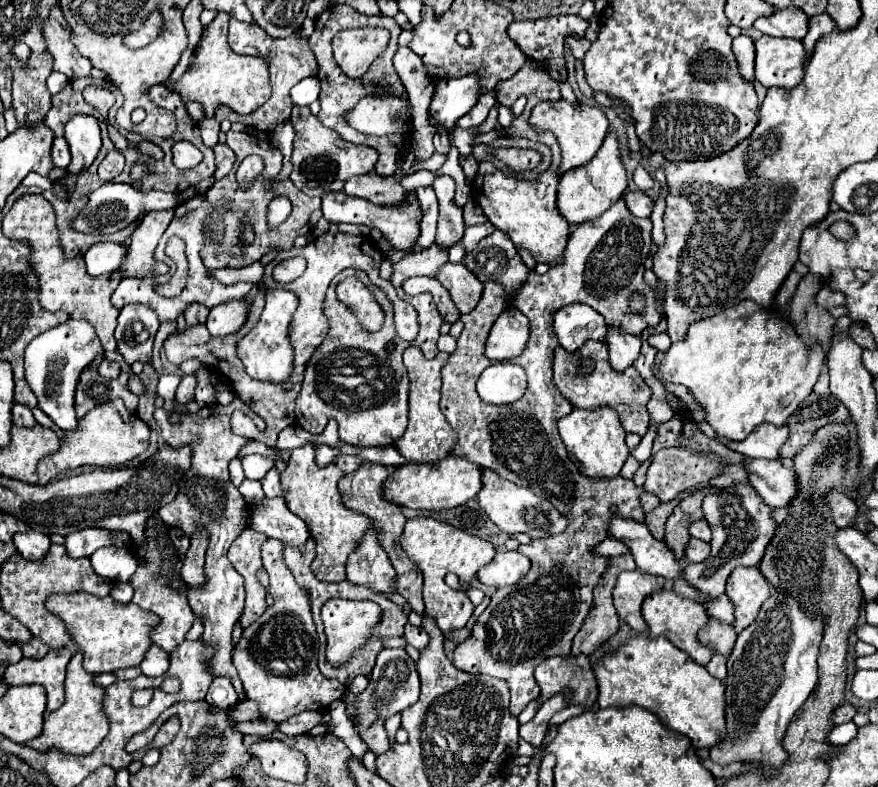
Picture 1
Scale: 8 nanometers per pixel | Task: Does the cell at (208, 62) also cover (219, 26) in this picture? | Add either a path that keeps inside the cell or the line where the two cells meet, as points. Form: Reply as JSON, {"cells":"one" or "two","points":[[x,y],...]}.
{"cells":"one","points":[[217,44]]}

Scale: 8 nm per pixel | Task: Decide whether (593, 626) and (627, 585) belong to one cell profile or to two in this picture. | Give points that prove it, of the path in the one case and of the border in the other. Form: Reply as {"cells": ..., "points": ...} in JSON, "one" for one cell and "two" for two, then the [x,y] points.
{"cells":"two","points":[[621,620],[618,617],[616,608],[613,604],[614,587],[616,587],[618,577],[623,572],[637,570]]}

